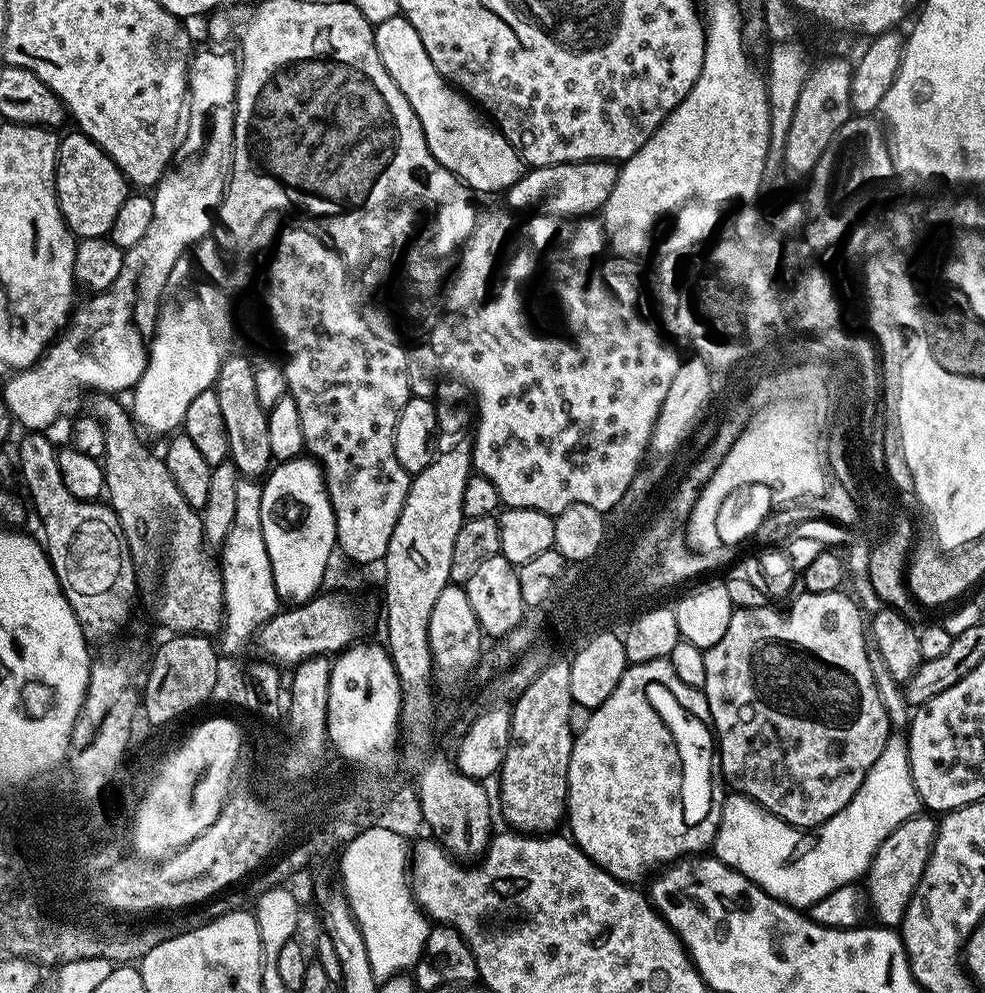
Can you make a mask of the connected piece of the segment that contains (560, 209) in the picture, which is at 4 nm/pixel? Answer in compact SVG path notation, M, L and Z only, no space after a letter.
M583 160L573 164L555 164L545 168L532 168L525 171L518 182L509 188L506 193L508 204L512 208L532 208L528 210L539 210L549 216L561 218L588 218L599 213L604 203L610 198L610 190L614 190L616 181L617 165L610 160Z

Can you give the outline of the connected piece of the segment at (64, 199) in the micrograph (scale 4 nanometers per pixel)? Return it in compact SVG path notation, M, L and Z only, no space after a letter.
M72 130L69 136L59 137L60 149L56 155L56 197L60 213L68 223L68 229L77 238L89 240L99 236L107 237L114 226L114 218L118 218L118 210L122 207L122 202L130 194L130 185L118 170L118 166L107 156L88 136L79 130Z

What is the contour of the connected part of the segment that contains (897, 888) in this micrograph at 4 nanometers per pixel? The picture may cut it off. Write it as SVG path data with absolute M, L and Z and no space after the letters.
M917 814L899 824L882 842L882 846L878 846L866 873L866 900L871 915L873 912L881 925L899 926L904 921L906 906L910 906L910 898L928 865L937 827L937 821L931 815Z

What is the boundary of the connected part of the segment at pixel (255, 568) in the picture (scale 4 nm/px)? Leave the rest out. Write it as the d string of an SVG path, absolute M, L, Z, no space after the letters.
M252 482L237 483L235 488L235 514L232 528L222 541L220 557L223 578L224 617L221 653L232 656L240 651L244 642L259 631L261 625L272 619L281 607L275 590L271 562L264 544L260 522L261 489Z

